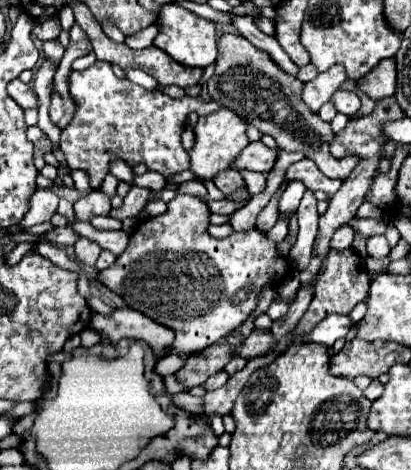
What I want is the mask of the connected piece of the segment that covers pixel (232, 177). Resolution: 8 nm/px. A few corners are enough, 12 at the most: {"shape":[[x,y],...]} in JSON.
{"shape":[[234,169],[214,175],[214,185],[228,197],[246,183]]}

